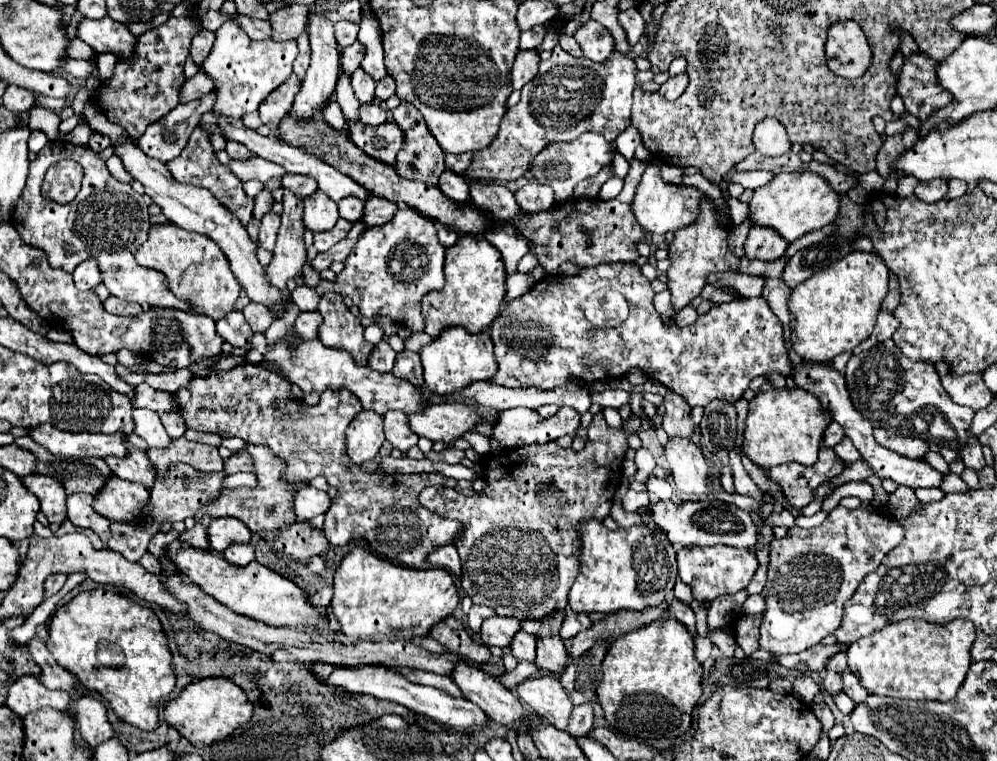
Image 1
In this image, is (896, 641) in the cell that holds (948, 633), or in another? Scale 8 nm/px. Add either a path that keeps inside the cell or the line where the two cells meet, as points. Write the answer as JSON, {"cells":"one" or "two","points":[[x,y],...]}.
{"cells":"one","points":[[923,647]]}

